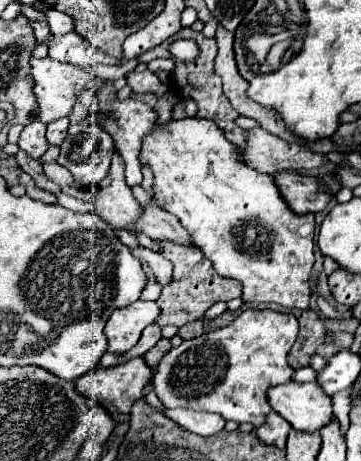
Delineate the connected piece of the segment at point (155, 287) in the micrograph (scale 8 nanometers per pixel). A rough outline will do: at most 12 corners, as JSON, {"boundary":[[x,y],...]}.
{"boundary":[[148,278],[140,298],[156,300],[160,296],[160,284],[156,278]]}

